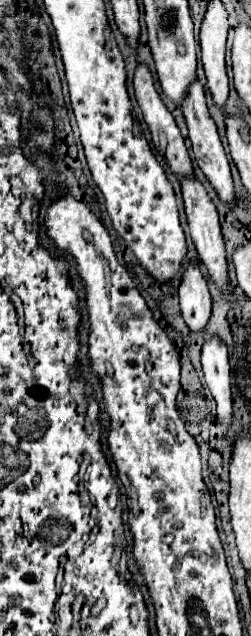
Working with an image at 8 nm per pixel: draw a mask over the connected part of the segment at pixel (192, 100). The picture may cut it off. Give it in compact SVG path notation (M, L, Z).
M196 78L196 82L192 82L192 86L188 86L188 94L184 96L184 102L182 102L182 114L184 114L186 124L188 124L188 136L192 140L192 150L194 150L194 156L196 156L196 162L198 162L200 170L206 174L206 178L210 180L210 184L216 188L218 196L224 202L234 202L234 186L232 186L232 176L230 176L230 164L228 164L226 152L222 148L220 136L216 132L216 124L208 114L204 88L202 88L198 78Z

